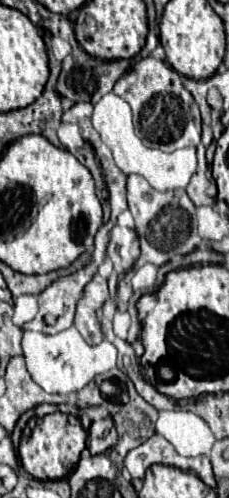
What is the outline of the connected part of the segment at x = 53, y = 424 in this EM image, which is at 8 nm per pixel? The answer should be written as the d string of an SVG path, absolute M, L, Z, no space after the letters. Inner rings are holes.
M53 413L45 417L33 417L23 429L19 443L19 461L23 469L39 481L57 481L67 477L79 463L81 451L87 447L87 431L75 415Z

